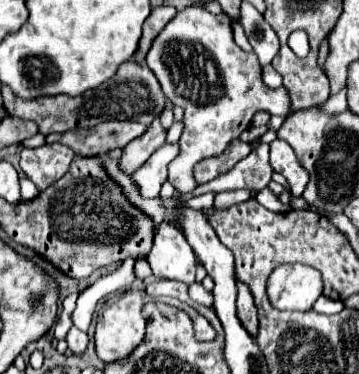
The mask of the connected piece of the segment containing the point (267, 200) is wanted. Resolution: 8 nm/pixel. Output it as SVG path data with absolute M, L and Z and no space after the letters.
M260 189L254 199L256 199L260 205L264 205L266 209L272 209L272 211L288 211L288 209L290 209L290 205L282 205L282 203L278 201L278 197L276 197L270 189Z

